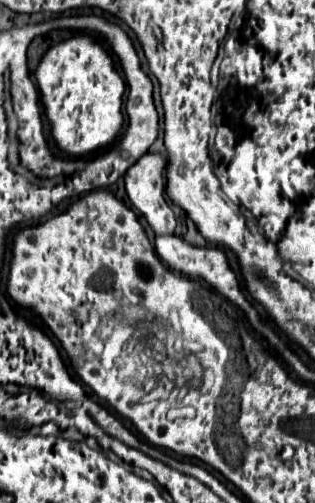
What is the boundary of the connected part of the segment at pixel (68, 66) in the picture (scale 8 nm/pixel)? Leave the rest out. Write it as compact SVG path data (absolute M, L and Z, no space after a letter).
M83 34L51 46L35 68L35 82L51 138L63 154L95 154L121 132L126 83L115 70L111 54L95 38Z

